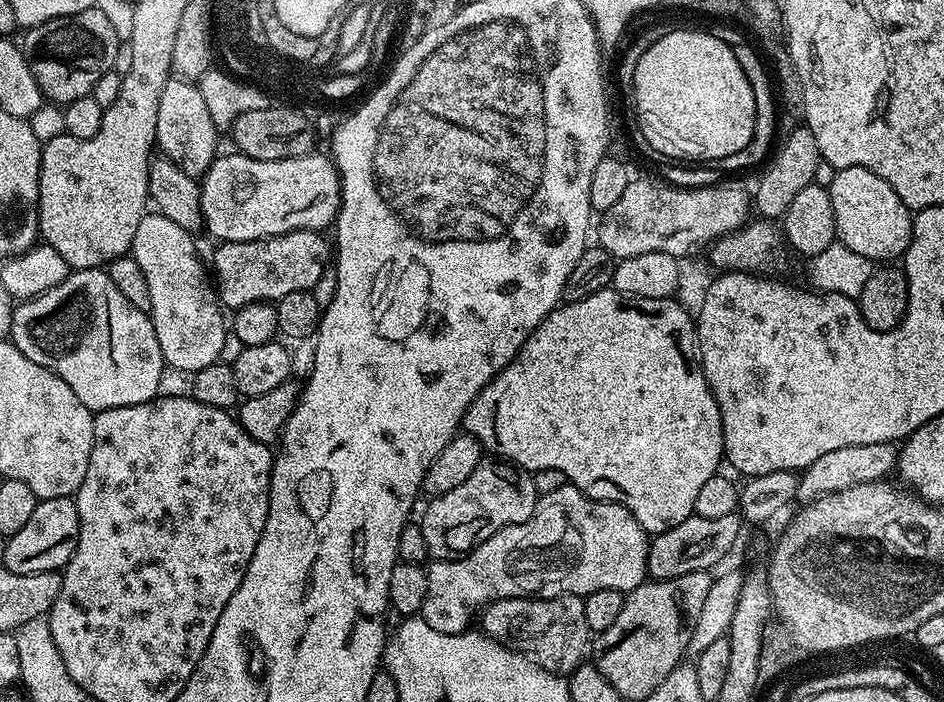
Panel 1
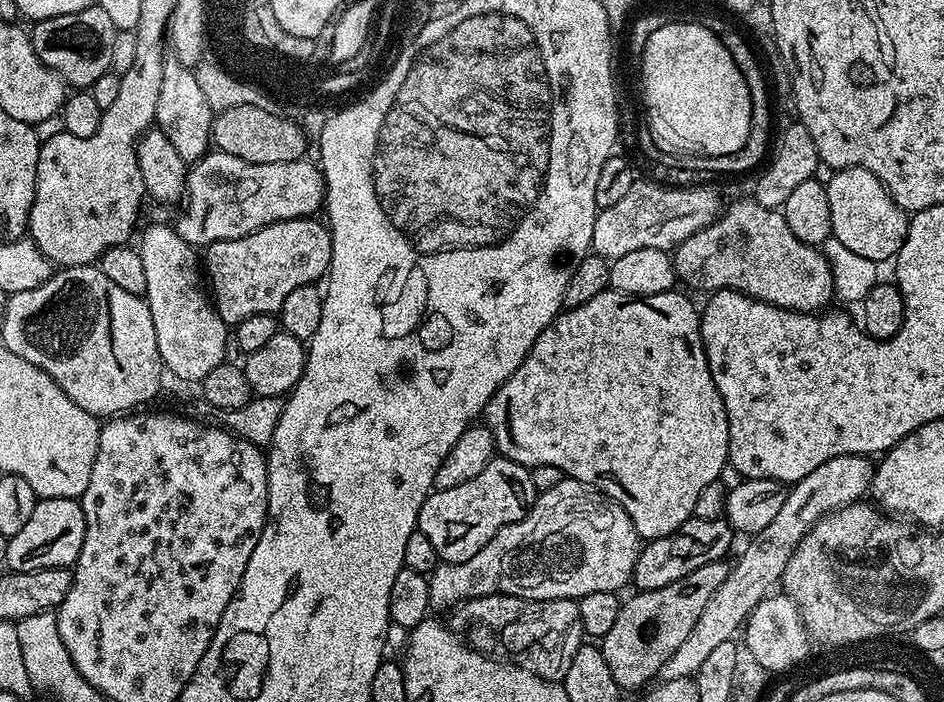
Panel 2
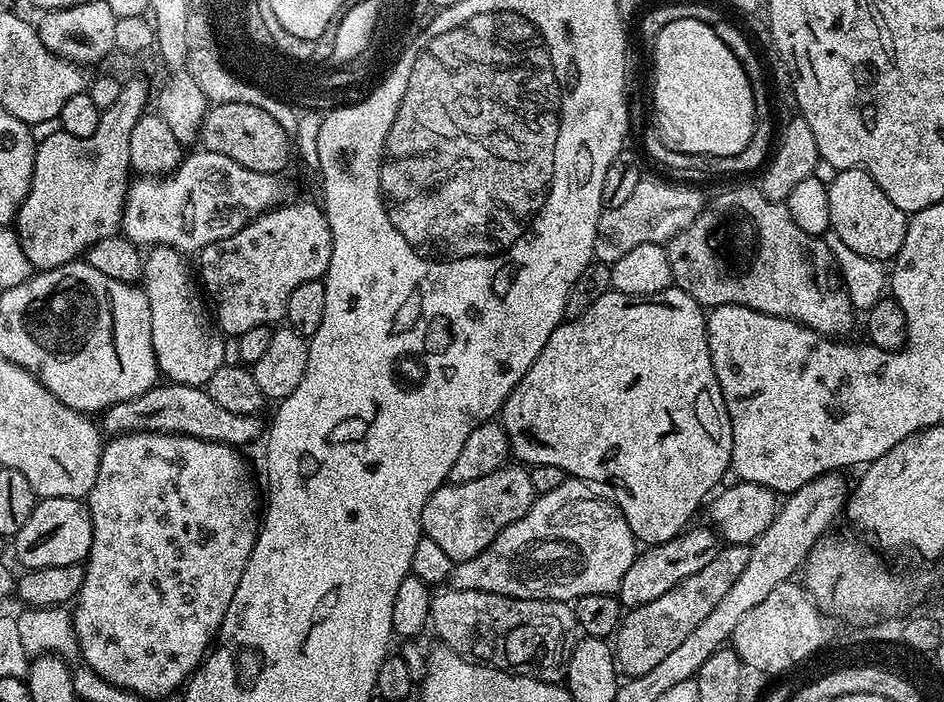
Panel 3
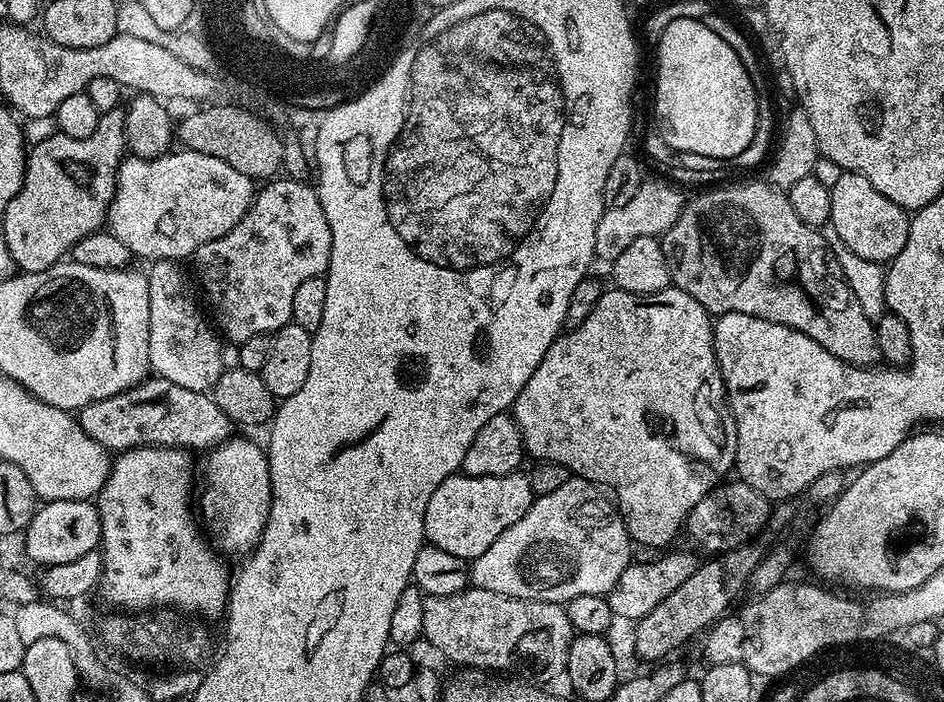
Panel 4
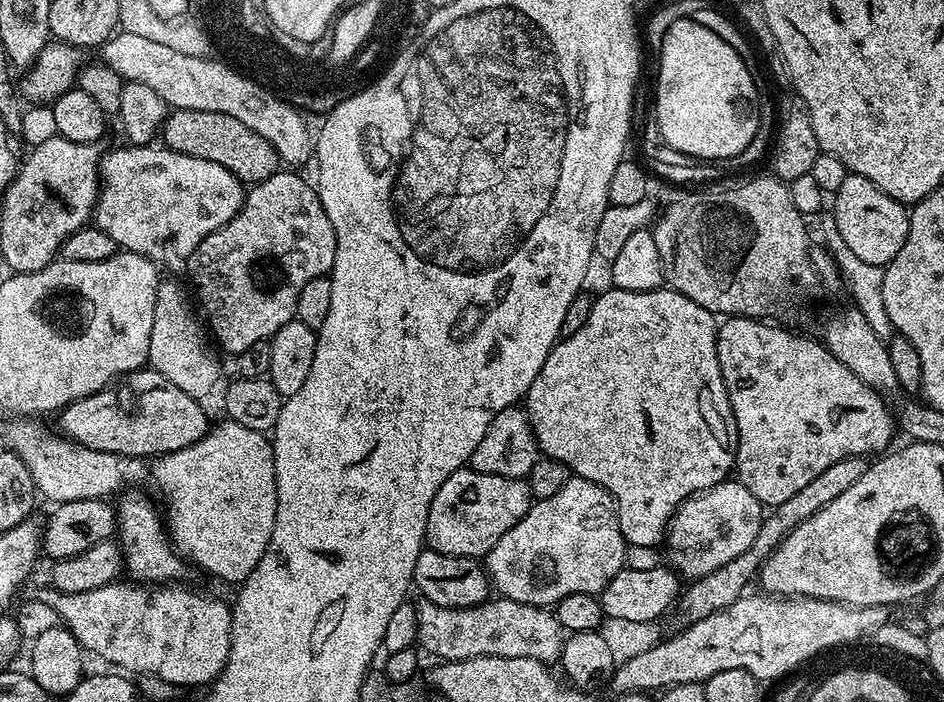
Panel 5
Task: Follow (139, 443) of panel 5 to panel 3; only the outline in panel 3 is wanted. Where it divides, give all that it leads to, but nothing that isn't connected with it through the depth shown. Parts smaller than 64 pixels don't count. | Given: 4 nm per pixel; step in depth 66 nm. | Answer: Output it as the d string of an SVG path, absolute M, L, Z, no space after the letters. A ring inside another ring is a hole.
M171 382L157 383L155 388L146 390L146 394L138 394L138 398L130 398L126 402L118 402L114 406L105 408L102 415L99 417L98 424L101 429L109 437L123 436L125 432L171 432L178 436L193 436L194 438L202 438L203 440L209 440L210 442L218 442L219 444L230 444L233 446L245 446L244 444L252 444L256 439L261 439L262 436L262 424L260 428L259 415L243 416L242 414L230 414L230 410L226 410L223 406L218 406L218 402L214 402L214 398L210 398L210 394L203 387L194 384L174 384Z

